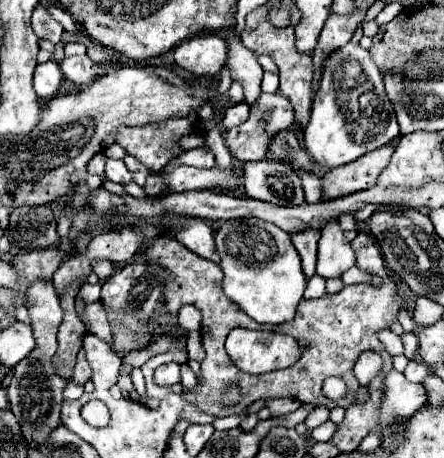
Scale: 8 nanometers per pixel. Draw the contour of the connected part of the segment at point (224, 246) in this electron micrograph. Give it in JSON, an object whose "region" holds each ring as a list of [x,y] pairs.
{"region":[[[255,217],[231,219],[217,231],[215,243],[225,273],[223,291],[231,301],[235,301],[257,323],[277,325],[295,317],[307,277],[301,269],[299,253],[285,231]]]}

